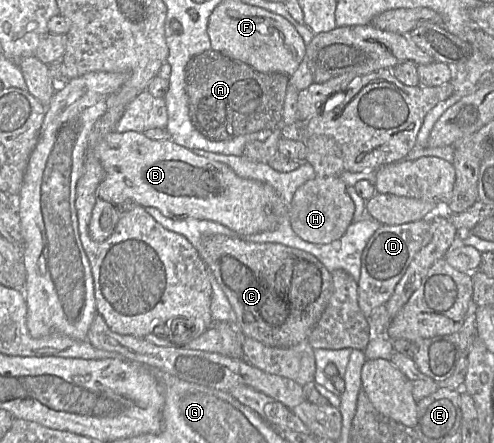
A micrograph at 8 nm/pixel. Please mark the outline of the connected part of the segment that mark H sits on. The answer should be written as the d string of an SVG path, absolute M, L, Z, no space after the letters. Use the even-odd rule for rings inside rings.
M307 134L305 145L307 155L304 162L309 163L314 171L315 177L302 186L300 186L292 199L289 211L291 227L293 231L303 240L314 244L328 244L338 240L346 232L348 226L352 223L355 211L355 204L347 193L347 185L340 178L340 174L345 171L343 154L336 141L325 135Z

